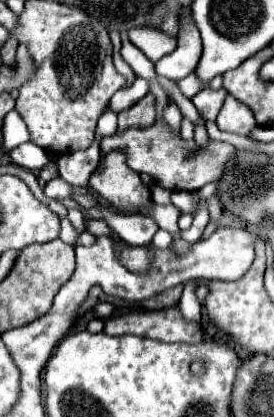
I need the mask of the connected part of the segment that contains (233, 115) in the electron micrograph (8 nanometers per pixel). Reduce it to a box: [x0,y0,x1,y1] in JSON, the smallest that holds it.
[216,95,254,137]

